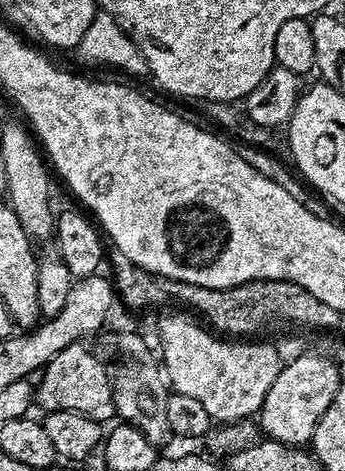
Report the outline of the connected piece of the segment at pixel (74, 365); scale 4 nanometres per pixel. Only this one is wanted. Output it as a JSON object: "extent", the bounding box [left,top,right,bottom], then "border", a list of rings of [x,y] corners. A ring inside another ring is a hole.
{"extent":[33,341,114,421],"border":[[[79,341],[60,349],[56,357],[47,363],[40,372],[42,380],[34,387],[33,402],[43,407],[43,412],[75,411],[89,419],[107,421],[114,419],[114,389],[112,375],[106,367],[86,348],[85,342]]]}

